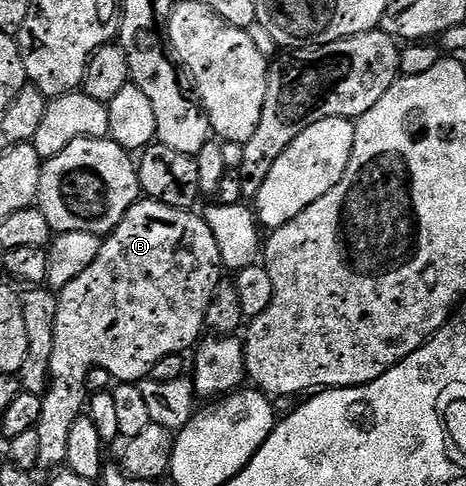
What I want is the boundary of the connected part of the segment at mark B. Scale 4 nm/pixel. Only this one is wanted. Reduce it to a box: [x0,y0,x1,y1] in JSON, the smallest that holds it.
[35,197,223,468]

